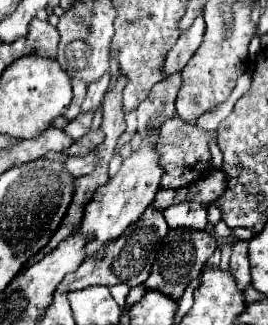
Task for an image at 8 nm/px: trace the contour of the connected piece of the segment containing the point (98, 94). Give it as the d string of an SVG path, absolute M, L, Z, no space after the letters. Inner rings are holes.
M105 73L99 81L95 81L95 83L89 85L89 89L87 89L87 97L85 97L83 105L81 105L81 113L93 111L93 109L97 109L97 107L101 105L103 97L105 97L105 93L107 93L107 87L109 87L109 79L111 79L111 75Z

